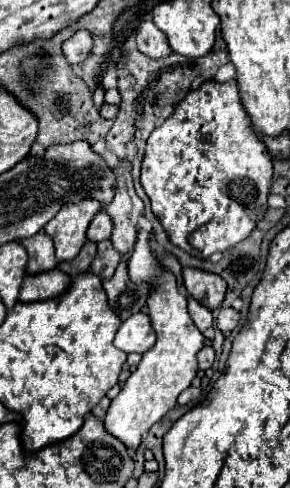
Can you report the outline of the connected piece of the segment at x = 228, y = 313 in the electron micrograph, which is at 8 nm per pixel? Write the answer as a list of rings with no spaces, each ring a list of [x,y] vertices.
[[[220,308],[216,324],[224,334],[228,334],[228,332],[232,332],[236,328],[238,320],[240,320],[240,314],[234,308]]]

